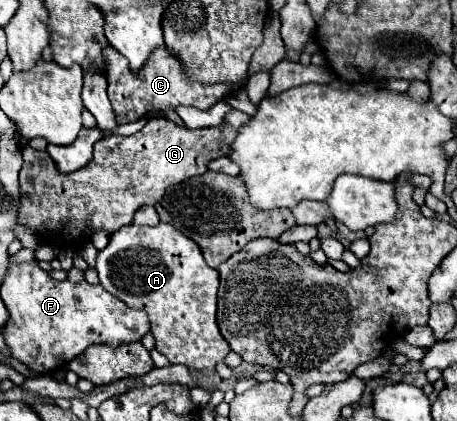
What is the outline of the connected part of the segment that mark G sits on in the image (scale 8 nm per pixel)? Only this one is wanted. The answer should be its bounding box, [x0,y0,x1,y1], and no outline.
[19,110,249,244]

